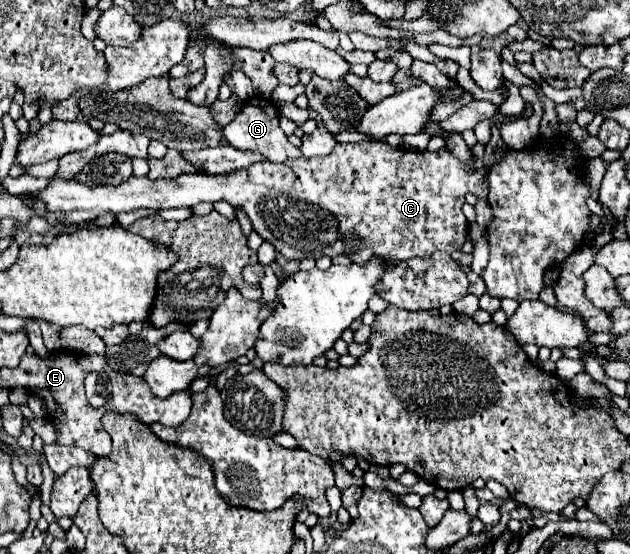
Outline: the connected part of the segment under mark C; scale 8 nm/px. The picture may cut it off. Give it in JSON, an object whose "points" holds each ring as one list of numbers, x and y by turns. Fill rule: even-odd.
{"points":[[368,140,368,142,344,142,344,144,336,144,336,148,332,150,332,154,324,156,324,158,296,158,296,160,284,160,284,162,258,162,252,164,248,170,236,170,232,174,224,174,224,176,210,176,210,174,184,174,178,178,170,178,170,180,150,180,150,178,128,178,124,180,120,186,96,186,90,188,86,184,78,184,74,180,54,180,54,184,50,184,50,188,40,190,38,196,40,200,46,202,48,206,48,214,46,218,50,222,60,220,60,222,68,222,68,224,78,224,78,222,86,222,86,220,94,220,98,216,102,216,104,212,112,212,112,214,122,214,122,212,134,212,138,208,150,208,150,210,162,210,162,208,190,208,198,202,216,202,216,200,226,200,232,206,240,206,252,220,252,228,270,244,274,244,274,248,278,252,282,252,286,258,294,258,294,260,304,260,304,258,320,258,320,256,338,256,344,254,348,256,352,262,356,264,366,264,374,254,382,256,390,262,402,262,402,260,410,260,416,256,430,256,434,252,456,252,464,246,466,238,468,238,468,220,462,214,462,204,464,204,464,196,468,194,468,190,474,190,474,194,478,198,486,198,488,196,488,184,486,184,486,176,478,174,478,172,464,172,462,164,458,162,456,156,452,156,446,148,440,148,438,152,414,152,414,150,404,150,404,148,392,148,390,144,386,144,384,140]]}

